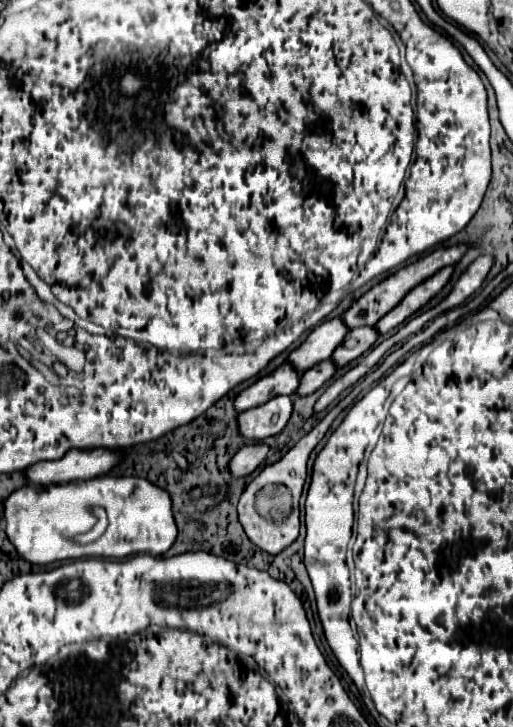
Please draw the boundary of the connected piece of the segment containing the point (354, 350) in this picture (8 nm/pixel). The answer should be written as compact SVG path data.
M363 326L363 328L357 328L357 330L351 330L343 344L339 344L339 348L335 348L333 356L331 356L331 362L341 368L341 366L347 366L351 360L359 358L361 354L365 354L373 344L375 340L379 338L379 334L375 332L375 328L371 326Z

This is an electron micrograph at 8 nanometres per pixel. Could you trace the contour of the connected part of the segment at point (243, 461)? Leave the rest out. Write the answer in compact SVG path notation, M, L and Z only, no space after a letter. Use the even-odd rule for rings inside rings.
M253 444L253 446L245 446L243 450L239 450L229 464L229 472L233 476L249 476L267 456L269 448L265 444Z

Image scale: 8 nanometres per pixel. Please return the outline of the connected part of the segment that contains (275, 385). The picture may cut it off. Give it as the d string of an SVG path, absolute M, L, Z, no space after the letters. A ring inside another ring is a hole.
M283 364L277 370L261 376L257 382L247 386L245 390L241 390L233 400L235 410L243 412L249 408L261 406L263 402L269 402L275 396L293 394L299 386L299 378L301 374L297 374L289 364Z

